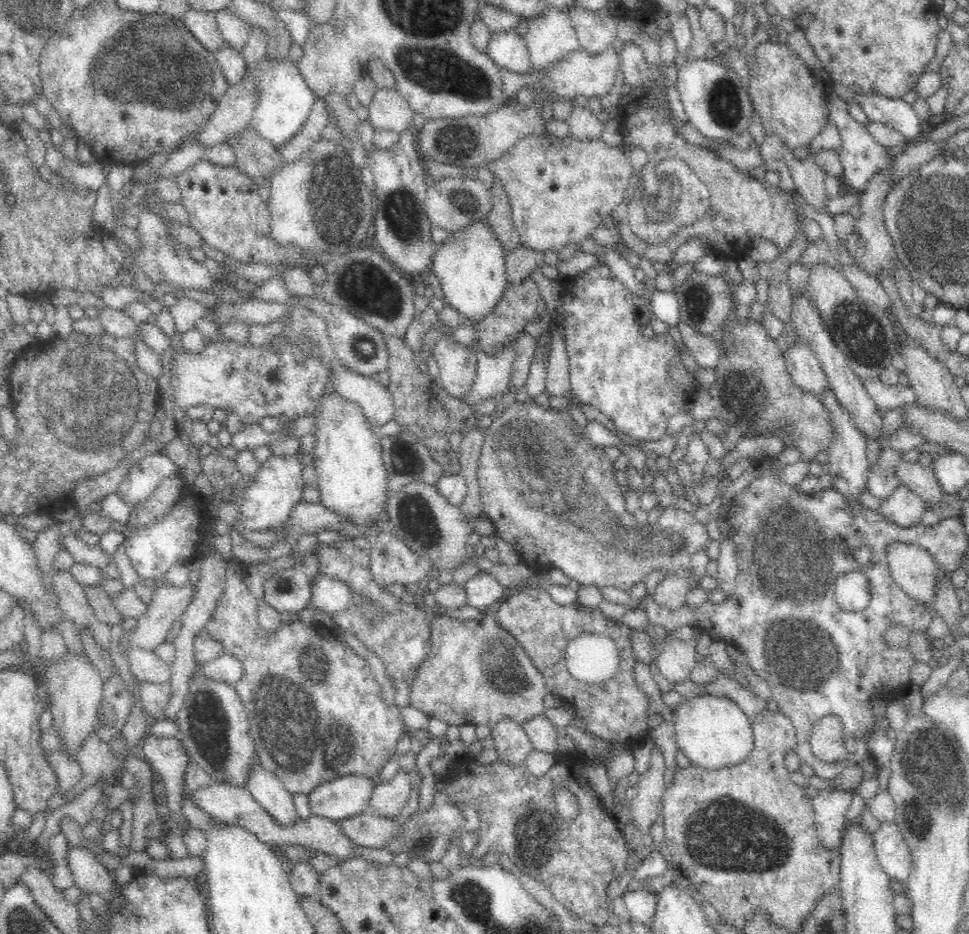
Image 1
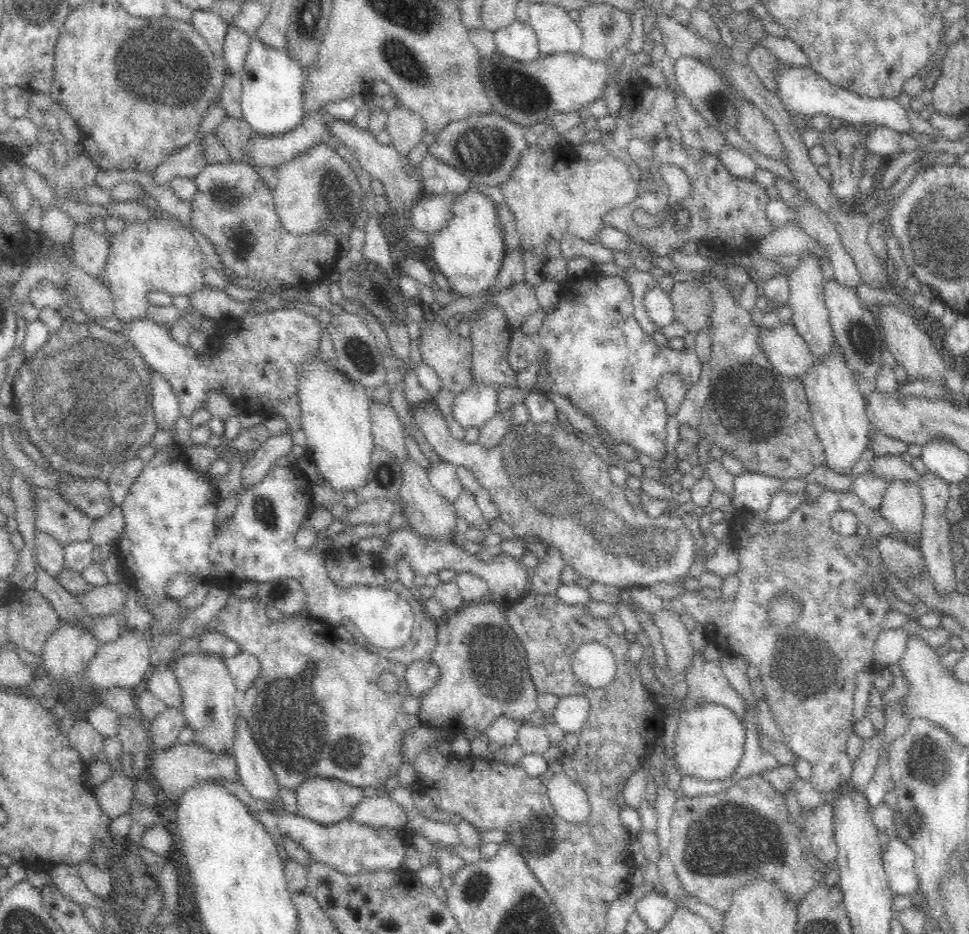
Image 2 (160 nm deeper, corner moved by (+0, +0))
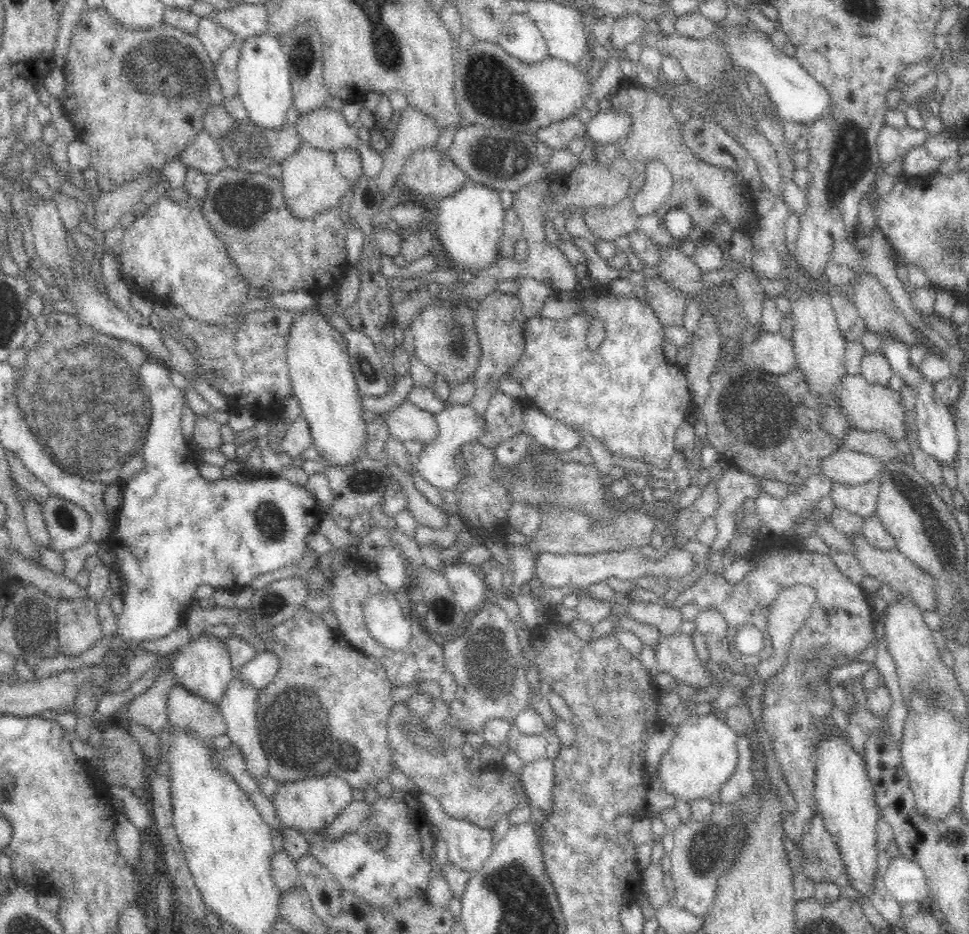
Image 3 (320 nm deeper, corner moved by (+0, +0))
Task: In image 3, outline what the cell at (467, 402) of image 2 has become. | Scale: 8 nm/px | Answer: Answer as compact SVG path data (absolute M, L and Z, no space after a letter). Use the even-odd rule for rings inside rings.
M470 404L452 405L434 416L436 422L435 440L426 445L422 444L422 451L414 457L415 467L427 484L431 484L436 489L452 491L459 484L461 478L458 461L455 458L457 451L461 450L464 444L476 442L477 436L483 430L484 416L479 416L474 408L470 407Z

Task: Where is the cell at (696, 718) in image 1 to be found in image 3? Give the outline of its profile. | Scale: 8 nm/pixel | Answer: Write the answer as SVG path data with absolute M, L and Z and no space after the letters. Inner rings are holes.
M710 713L709 716L696 714L676 726L666 754L660 760L656 774L660 788L674 800L692 803L694 800L707 800L720 791L736 768L738 750L737 737L724 723L723 718Z

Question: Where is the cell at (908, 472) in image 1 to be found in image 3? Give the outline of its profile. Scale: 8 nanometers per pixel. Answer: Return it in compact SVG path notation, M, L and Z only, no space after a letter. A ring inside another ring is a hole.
M840 448L834 454L821 461L820 475L836 486L858 485L878 480L883 463L868 456Z

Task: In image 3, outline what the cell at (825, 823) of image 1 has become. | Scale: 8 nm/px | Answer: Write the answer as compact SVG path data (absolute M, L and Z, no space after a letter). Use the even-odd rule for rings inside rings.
M818 812L808 821L802 837L794 848L802 844L806 864L804 876L812 878L815 884L821 882L835 883L845 873L845 864L833 836L826 830Z

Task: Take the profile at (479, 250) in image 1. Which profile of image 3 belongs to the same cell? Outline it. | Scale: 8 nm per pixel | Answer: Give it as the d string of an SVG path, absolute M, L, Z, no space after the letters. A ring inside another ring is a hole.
M466 179L450 196L441 199L436 215L436 236L456 266L479 272L490 267L498 258L500 240L505 224L505 209L500 193L485 184Z

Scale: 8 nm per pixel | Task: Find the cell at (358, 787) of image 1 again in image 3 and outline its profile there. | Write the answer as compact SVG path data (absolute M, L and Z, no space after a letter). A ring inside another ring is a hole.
M326 774L321 777L281 782L271 801L278 823L284 829L294 829L307 835L315 830L322 831L354 800L355 797L351 795L352 789L346 779L338 775Z

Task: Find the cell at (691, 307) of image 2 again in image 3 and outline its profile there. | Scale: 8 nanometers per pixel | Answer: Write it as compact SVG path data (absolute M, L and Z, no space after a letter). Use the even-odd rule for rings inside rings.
M651 277L646 278L642 287L646 289L646 302L664 330L683 326L686 298L682 291Z

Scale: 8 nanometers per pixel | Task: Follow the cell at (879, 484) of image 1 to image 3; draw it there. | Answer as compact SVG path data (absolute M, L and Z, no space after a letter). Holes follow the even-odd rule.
M875 479L858 485L836 484L831 489L830 497L837 508L864 517L875 514L878 494L878 480Z

